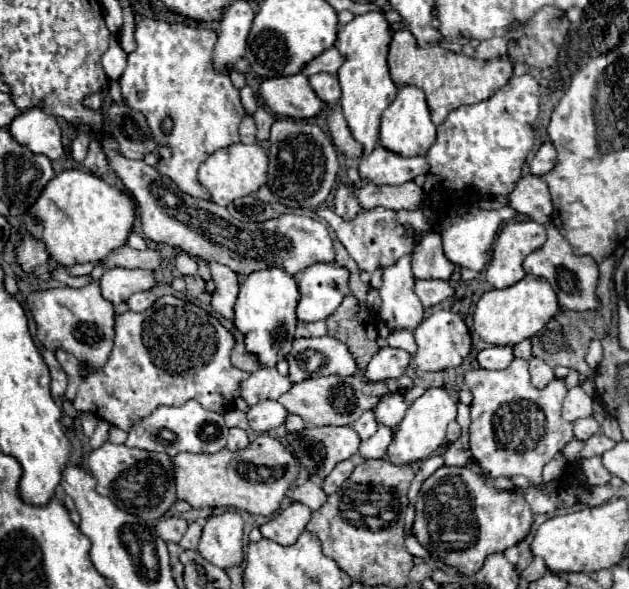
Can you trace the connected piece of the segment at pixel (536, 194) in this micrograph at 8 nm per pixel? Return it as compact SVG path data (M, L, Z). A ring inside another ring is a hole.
M522 176L510 194L510 206L520 214L528 214L534 222L546 224L552 214L552 198L548 186L540 176Z

